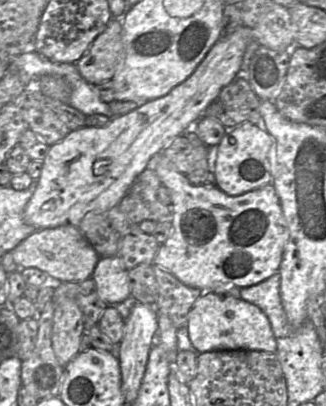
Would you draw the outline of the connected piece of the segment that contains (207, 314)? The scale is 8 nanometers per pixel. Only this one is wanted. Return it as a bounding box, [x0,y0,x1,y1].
[188,291,277,353]

